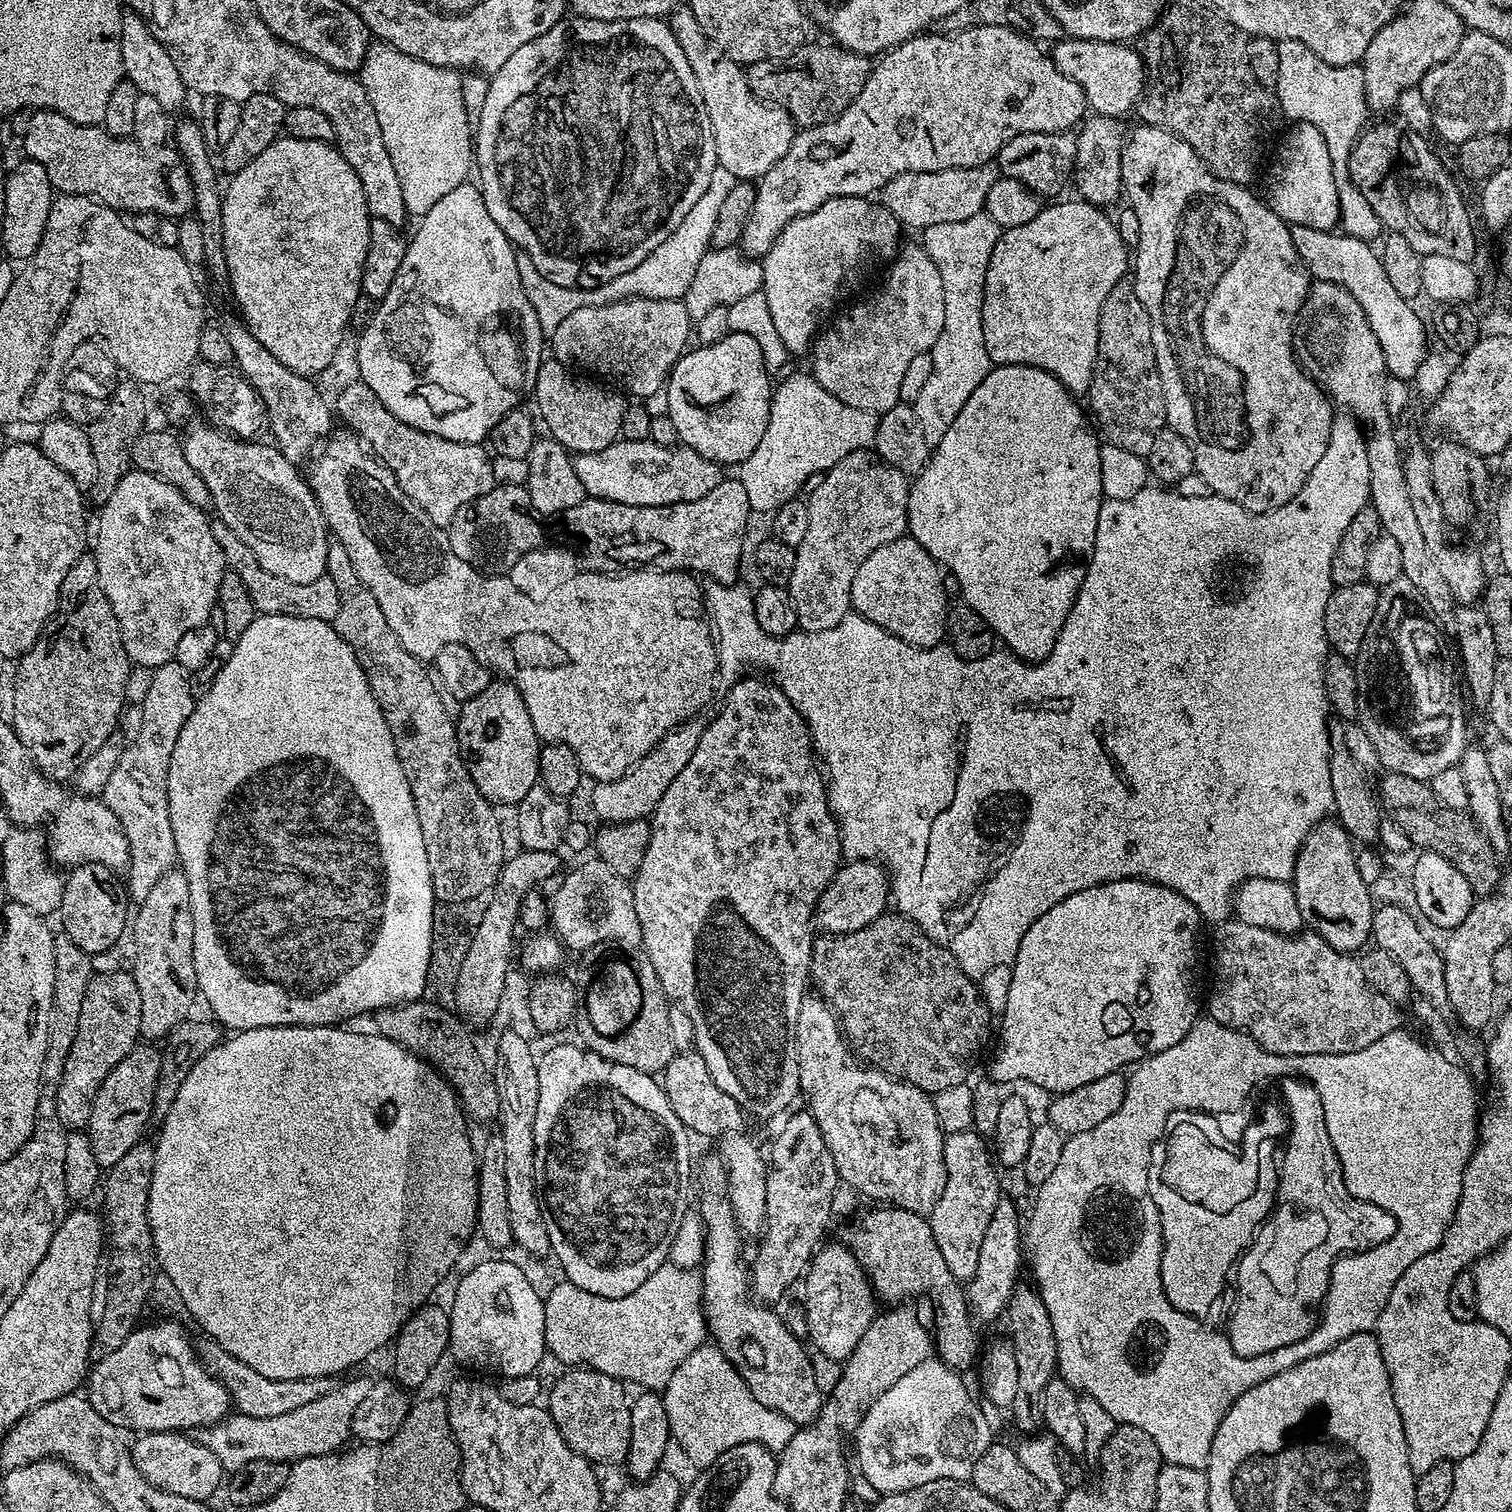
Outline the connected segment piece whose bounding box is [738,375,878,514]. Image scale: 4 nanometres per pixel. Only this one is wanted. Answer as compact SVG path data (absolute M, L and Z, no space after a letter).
M811 375L787 376L779 381L781 384L775 385L770 418L766 434L762 434L762 442L758 442L754 454L750 454L750 458L746 458L738 468L738 478L746 486L750 506L757 513L759 511L775 513L789 500L795 500L801 495L800 487L811 476L816 478L828 472L838 462L842 462L846 454L871 449L876 438L877 413L863 412L854 406L846 406L841 400L831 396Z

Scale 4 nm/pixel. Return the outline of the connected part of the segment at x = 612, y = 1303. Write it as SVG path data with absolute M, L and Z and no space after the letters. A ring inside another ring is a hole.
M671 1262L660 1269L658 1278L642 1282L642 1286L634 1290L634 1294L626 1294L622 1298L602 1298L573 1284L561 1282L554 1285L544 1296L544 1342L547 1351L551 1355L553 1352L564 1366L587 1366L613 1376L616 1380L633 1380L634 1383L641 1384L640 1388L644 1390L653 1386L663 1390L676 1367L707 1341L703 1296L703 1275L695 1269L679 1268Z

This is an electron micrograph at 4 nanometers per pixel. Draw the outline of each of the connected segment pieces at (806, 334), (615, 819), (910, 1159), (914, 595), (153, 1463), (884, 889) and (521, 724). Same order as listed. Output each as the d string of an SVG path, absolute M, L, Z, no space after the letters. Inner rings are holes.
M839 196L838 198L830 198L826 202L822 202L822 206L818 206L812 212L806 213L804 216L794 218L782 230L782 234L778 234L778 238L774 242L774 246L770 246L770 250L762 258L764 265L764 287L762 289L766 298L766 306L770 306L770 318L774 322L774 330L778 334L778 338L784 343L785 348L789 353L804 352L808 348L808 343L816 336L816 331L820 328L820 323L831 314L836 308L836 295L840 292L840 287L844 284L844 279L847 278L848 272L852 272L867 256L877 256L880 260L891 261L897 255L896 243L900 240L900 231L902 225L899 220L894 218L894 214L890 214L890 210L885 208L879 202L873 202L871 199L863 196Z
M695 719L679 724L670 730L652 747L644 757L626 774L616 780L601 780L592 792L592 808L601 816L601 821L614 824L625 824L628 820L642 820L651 817L656 811L658 802L662 802L662 794L670 790L670 782L682 774L682 766L694 758L694 750L698 750L698 742L702 738L705 725L696 724Z
M838 1034L832 1038L834 1040L830 1040L826 1054L818 1058L808 1058L808 1054L804 1054L804 1072L799 1072L799 1078L800 1089L808 1100L807 1109L818 1122L823 1141L834 1158L839 1179L862 1195L869 1196L872 1202L887 1202L906 1211L931 1214L946 1186L946 1133L940 1127L933 1097L913 1084L890 1078L887 1072L867 1063L856 1066Z
M910 534L878 546L878 550L858 566L858 574L854 574L852 608L870 622L892 628L907 640L932 644L944 619L944 593L934 561L928 550Z
M146 1432L135 1437L131 1443L132 1461L139 1473L152 1485L164 1492L178 1494L180 1497L208 1500L224 1482L224 1469L220 1460L208 1447L183 1433Z
M852 860L836 871L836 876L828 883L828 888L816 903L815 923L820 924L825 933L841 936L862 926L870 926L880 916L889 911L890 873L883 863L876 860Z
M493 682L482 694L463 701L464 709L456 720L456 736L460 739L460 753L468 765L468 773L474 778L478 790L487 800L500 804L519 805L532 788L537 787L540 778L540 750L542 741L534 730L534 722L530 718L530 710L526 710L526 702L520 691L507 682Z

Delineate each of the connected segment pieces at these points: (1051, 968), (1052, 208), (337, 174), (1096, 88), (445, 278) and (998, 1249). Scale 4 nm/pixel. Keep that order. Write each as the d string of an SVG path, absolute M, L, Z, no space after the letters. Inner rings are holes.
M1115 880L1078 890L1078 894L1070 894L1070 898L1062 898L1058 906L1046 910L1046 914L1042 914L1042 918L1026 930L1016 959L1010 965L1010 990L1006 994L1006 1006L1002 1013L1004 1021L1000 1024L1000 1045L992 1060L991 1079L1001 1086L1008 1086L1010 1082L1018 1082L1021 1076L1033 1076L1033 1085L1048 1084L1052 1090L1067 1090L1086 1086L1086 1082L1094 1082L1094 1078L1106 1078L1106 1074L1127 1069L1127 1064L1135 1065L1149 1054L1159 1054L1162 1050L1170 1050L1170 1046L1178 1046L1178 1042L1182 1042L1182 1038L1186 1038L1186 1034L1198 1023L1196 1011L1202 1008L1201 1001L1200 1004L1196 1001L1196 935L1200 932L1200 924L1200 912L1185 896L1172 888L1146 880Z
M1075 199L1049 203L1052 205L1041 207L1040 213L1030 218L1026 226L1001 231L990 254L982 298L982 334L989 361L999 366L1048 356L1044 348L1048 348L1048 328L1052 328L1052 340L1064 340L1064 348L1056 348L1056 356L1064 356L1064 360L1068 360L1064 368L1056 368L1055 372L1064 381L1068 380L1072 388L1076 388L1076 380L1080 380L1080 372L1084 372L1084 360L1088 360L1088 356L1080 356L1080 352L1088 352L1088 348L1068 348L1068 344L1072 344L1072 340L1068 340L1068 332L1076 332L1076 344L1092 340L1088 332L1092 332L1092 324L1096 324L1100 300L1104 300L1104 292L1112 288L1112 280L1116 280L1116 276L1120 276L1120 268L1124 268L1120 228L1112 225L1107 215L1096 216L1095 205ZM1072 356L1080 356L1080 368L1072 368Z
M279 138L268 146L262 154L242 171L233 175L228 181L228 189L222 192L222 226L224 227L224 249L228 267L230 268L230 282L235 307L239 315L245 320L252 320L252 328L256 337L264 340L265 349L270 352L277 365L286 367L290 372L305 378L316 376L320 371L326 370L332 363L334 352L342 342L345 333L349 331L348 323L352 320L352 311L356 303L362 300L361 282L363 264L366 262L367 246L370 242L371 219L366 202L366 194L362 190L362 182L354 175L350 162L340 153L339 148L329 147L322 141L295 141Z
M1061 38L1055 41L1053 52L1050 58L1056 63L1056 69L1062 74L1066 74L1084 91L1084 99L1087 107L1097 112L1100 118L1121 118L1127 112L1131 113L1135 109L1146 83L1146 69L1139 51L1136 52L1124 42L1113 42L1110 40L1074 40L1071 38Z
M465 182L450 190L434 206L430 206L428 213L419 221L416 233L407 241L405 257L398 267L398 272L394 277L394 282L390 285L390 290L386 291L384 297L375 305L376 313L372 316L372 321L364 328L364 333L359 333L358 368L359 379L366 386L374 390L382 403L396 412L401 412L403 421L415 426L418 431L429 431L431 435L438 435L444 439L450 439L458 443L481 444L489 439L498 426L498 422L507 412L514 411L521 407L520 395L524 392L524 348L529 344L536 348L542 339L542 331L539 326L538 316L532 309L531 300L527 297L527 292L523 288L522 278L519 276L519 268L516 265L517 249L514 247L508 235L490 218L490 210L486 210L484 197L480 195L480 189L475 183ZM520 324L528 324L528 340L524 337L524 328Z
M1002 1198L998 1206L994 1206L994 1218L990 1218L990 1226L986 1226L986 1234L982 1238L982 1254L978 1254L978 1270L967 1281L967 1303L971 1311L984 1320L996 1320L1005 1315L1011 1302L1012 1292L1015 1290L1020 1276L1020 1264L1016 1260L1008 1260L1012 1248L1020 1244L1020 1232L1022 1236L1022 1224L1020 1228L1020 1216L1016 1213L1016 1204L1008 1198Z

